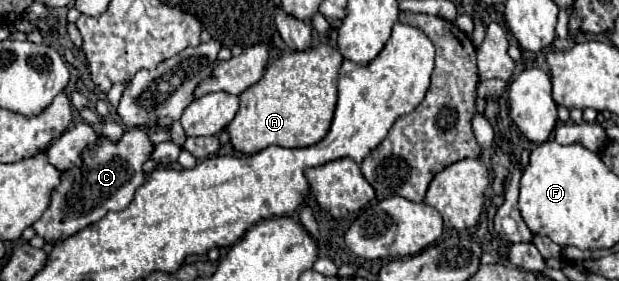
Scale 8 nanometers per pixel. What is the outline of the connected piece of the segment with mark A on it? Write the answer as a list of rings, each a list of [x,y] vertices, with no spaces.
[[[327,44],[301,52],[285,52],[273,60],[263,78],[239,96],[239,110],[227,126],[233,148],[243,154],[257,154],[267,146],[307,148],[321,142],[335,114],[337,72],[341,62],[341,52]]]

